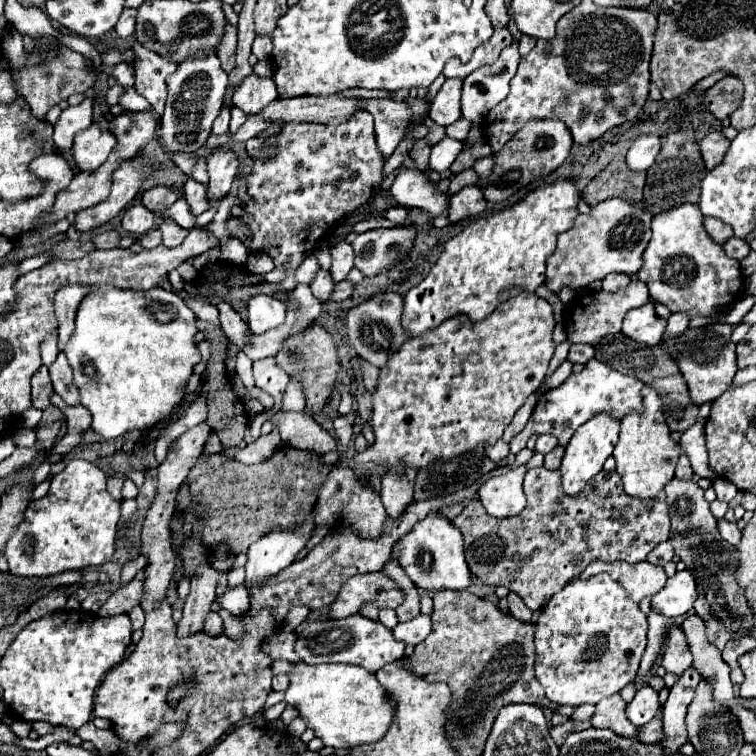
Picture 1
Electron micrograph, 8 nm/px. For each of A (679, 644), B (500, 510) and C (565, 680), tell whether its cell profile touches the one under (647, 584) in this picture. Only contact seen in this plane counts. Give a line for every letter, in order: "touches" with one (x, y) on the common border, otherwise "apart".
A: apart
B: apart
C: touches (613, 580)

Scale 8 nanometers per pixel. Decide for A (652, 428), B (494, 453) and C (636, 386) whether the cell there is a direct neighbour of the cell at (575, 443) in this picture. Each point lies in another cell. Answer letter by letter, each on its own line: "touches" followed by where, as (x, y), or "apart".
A: touches (617, 439)
B: apart
C: touches (588, 421)

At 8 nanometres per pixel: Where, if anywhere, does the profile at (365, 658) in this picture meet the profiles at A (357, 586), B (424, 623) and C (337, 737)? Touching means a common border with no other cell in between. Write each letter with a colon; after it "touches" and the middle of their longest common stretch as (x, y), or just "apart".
A: touches (345, 617)
B: touches (397, 639)
C: touches (340, 663)

